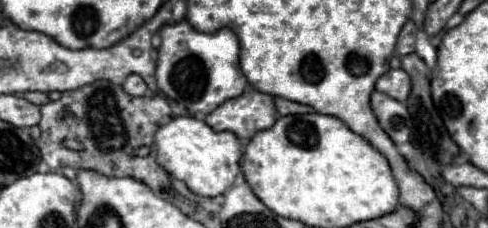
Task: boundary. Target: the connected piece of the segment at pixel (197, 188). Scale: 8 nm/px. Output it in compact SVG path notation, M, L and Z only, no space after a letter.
M192 116L172 118L168 124L160 126L156 136L156 160L174 178L182 180L194 194L214 198L224 194L240 172L242 150L238 138L232 132L214 132L206 122Z

